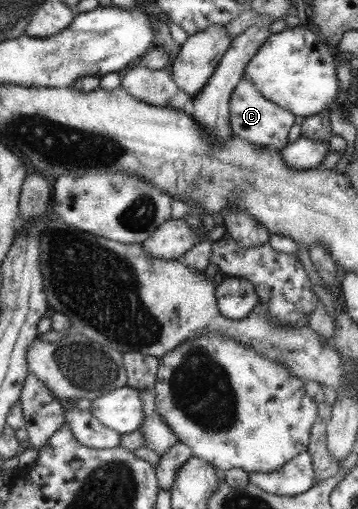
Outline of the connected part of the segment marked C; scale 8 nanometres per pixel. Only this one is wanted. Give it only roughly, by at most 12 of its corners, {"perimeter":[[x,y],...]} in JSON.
{"perimeter":[[241,78],[231,91],[233,135],[278,150],[294,114]]}

